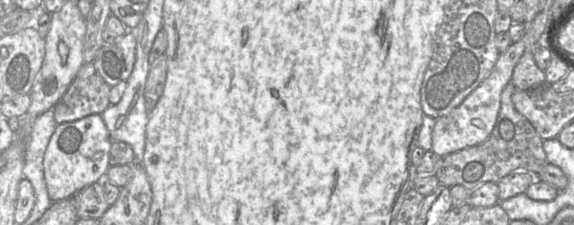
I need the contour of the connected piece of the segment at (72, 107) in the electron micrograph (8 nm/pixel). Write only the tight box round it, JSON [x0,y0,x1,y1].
[53,62,111,124]

